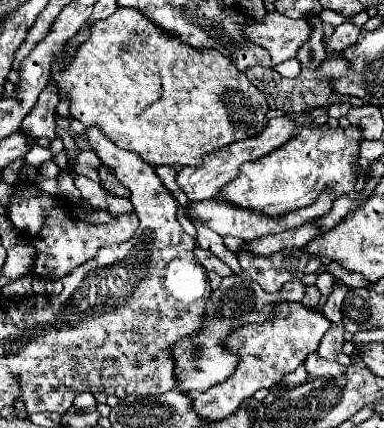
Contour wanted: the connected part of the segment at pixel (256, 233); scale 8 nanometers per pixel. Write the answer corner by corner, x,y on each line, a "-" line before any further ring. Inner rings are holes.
324,190
312,206
306,206
304,210
294,210
292,214
286,214
284,218
260,218
258,214
252,214
250,210
232,210
232,206
224,206
222,202
216,202
216,200
194,202
194,204
190,204
190,208
186,208
186,212
190,210
194,220
198,220
200,224
206,224
210,230
218,232
220,236
236,236
236,238
252,240
252,238
262,238
262,236
268,236
268,234
280,234
284,230
292,230
296,226
312,222
314,218
320,218
326,212
330,212
334,200
336,200
336,194
332,190

